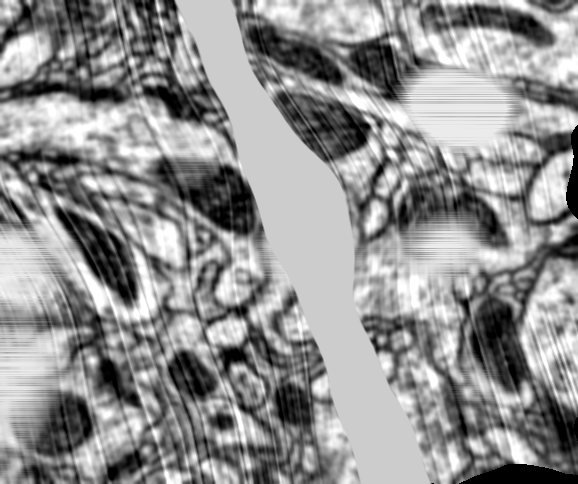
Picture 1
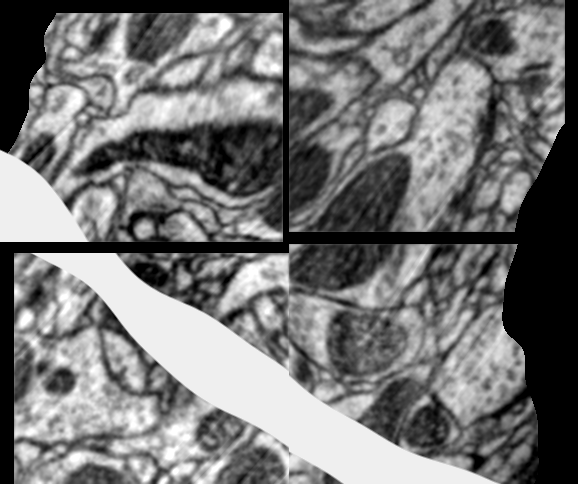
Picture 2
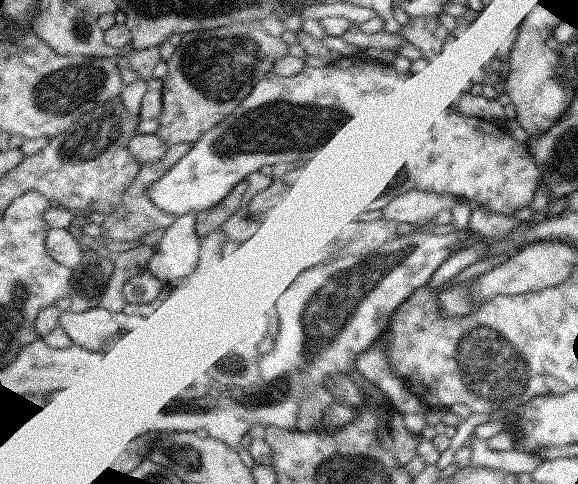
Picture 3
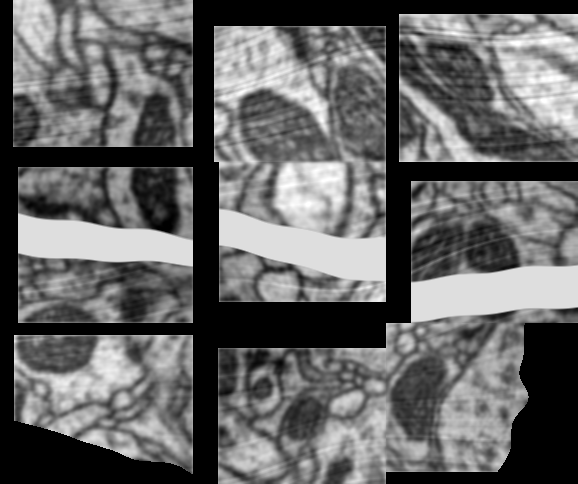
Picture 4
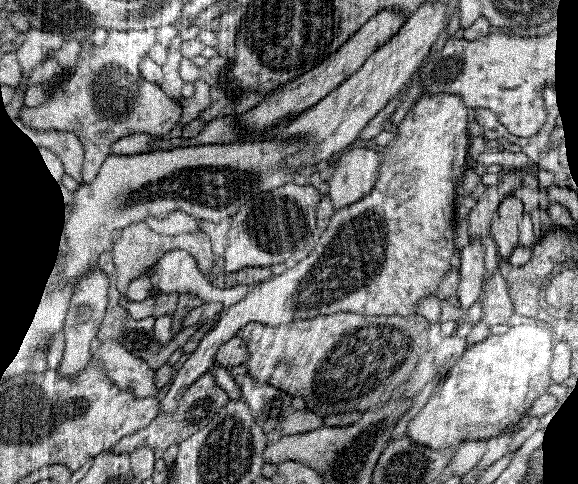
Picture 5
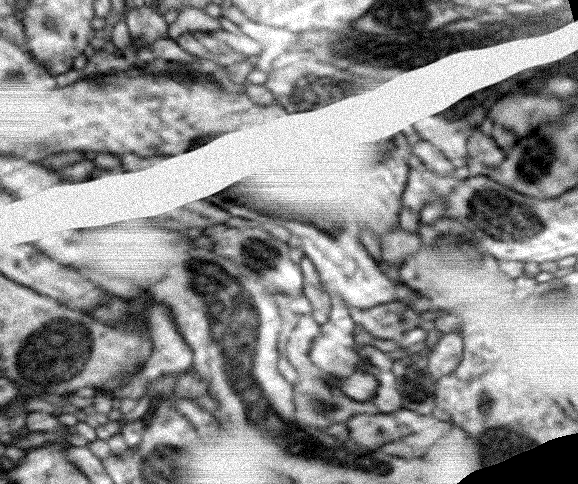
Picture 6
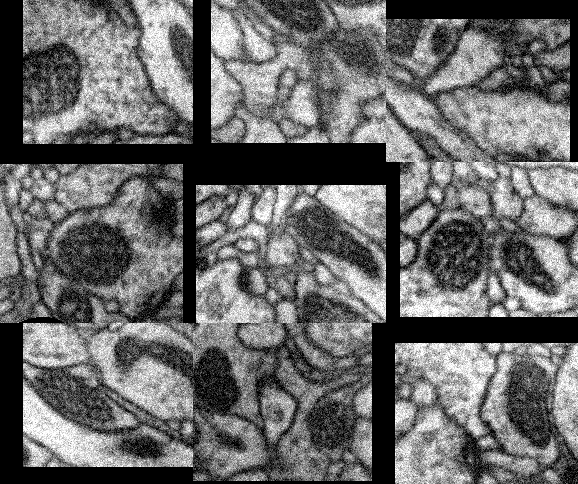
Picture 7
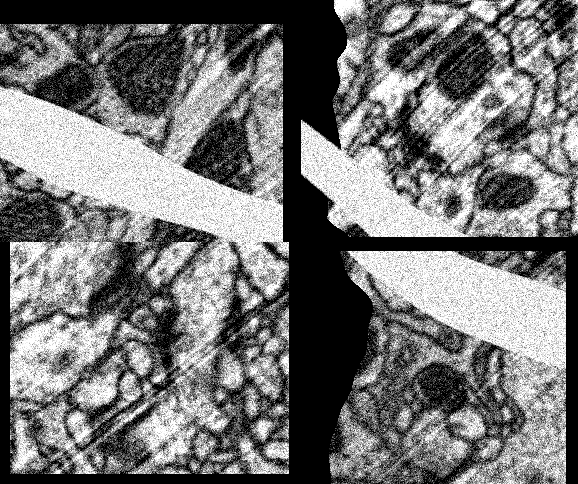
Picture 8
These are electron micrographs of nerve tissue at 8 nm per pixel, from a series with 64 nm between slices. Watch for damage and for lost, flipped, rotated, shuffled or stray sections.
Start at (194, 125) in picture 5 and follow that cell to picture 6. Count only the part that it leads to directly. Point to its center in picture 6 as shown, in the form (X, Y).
(192, 387)

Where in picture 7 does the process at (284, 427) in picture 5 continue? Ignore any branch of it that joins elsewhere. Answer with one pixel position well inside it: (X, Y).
(477, 201)

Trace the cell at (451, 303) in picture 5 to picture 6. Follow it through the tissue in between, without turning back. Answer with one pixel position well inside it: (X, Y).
(237, 74)

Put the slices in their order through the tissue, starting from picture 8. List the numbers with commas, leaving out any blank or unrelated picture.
8, 7, 1, 4, 3, 6, 2, 5

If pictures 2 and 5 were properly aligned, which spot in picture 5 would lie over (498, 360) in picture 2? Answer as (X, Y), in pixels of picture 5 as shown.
(492, 385)

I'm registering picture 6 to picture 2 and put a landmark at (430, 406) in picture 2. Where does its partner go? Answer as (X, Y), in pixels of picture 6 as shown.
(378, 18)

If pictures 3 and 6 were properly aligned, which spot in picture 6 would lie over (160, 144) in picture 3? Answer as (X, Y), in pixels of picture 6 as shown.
(389, 234)

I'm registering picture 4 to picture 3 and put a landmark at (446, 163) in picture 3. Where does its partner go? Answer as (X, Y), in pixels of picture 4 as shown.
(224, 65)

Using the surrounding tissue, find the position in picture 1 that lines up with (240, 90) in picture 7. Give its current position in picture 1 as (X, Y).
(163, 285)

